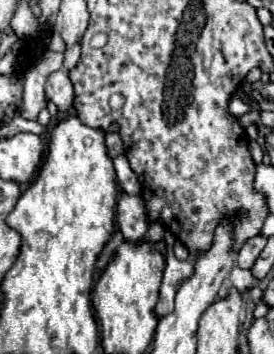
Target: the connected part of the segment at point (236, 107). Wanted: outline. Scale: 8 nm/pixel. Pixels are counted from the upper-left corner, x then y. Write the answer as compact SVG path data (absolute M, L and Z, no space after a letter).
M234 95L234 97L230 99L230 113L232 113L234 117L242 117L242 115L250 113L250 105L248 105L244 99L240 99L238 95Z

